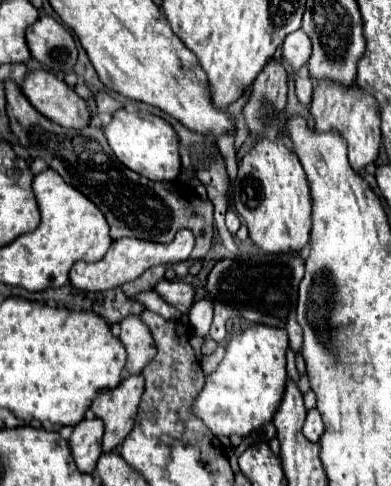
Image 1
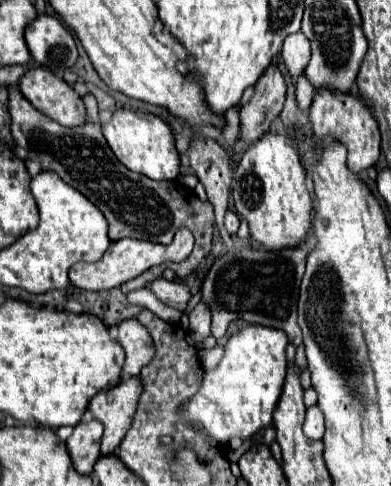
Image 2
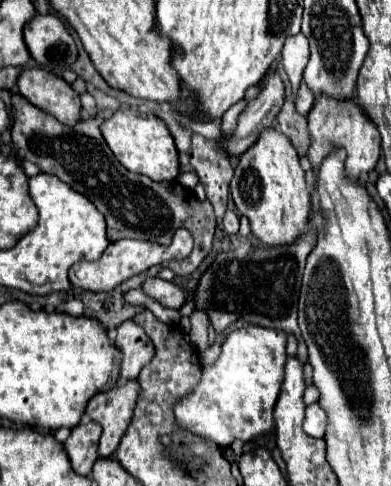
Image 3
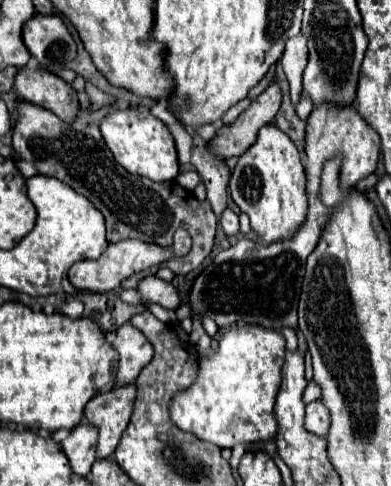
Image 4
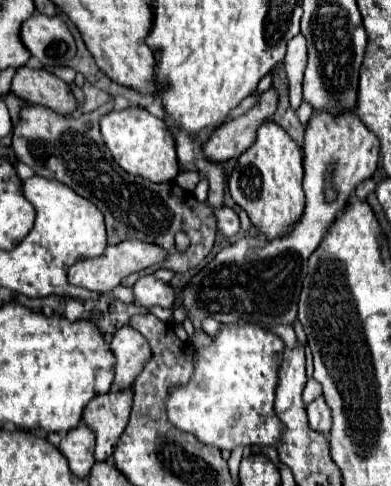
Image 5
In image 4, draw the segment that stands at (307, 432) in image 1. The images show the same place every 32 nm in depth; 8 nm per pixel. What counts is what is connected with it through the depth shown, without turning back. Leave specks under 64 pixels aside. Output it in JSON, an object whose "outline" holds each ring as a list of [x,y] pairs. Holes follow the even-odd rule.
{"outline":[[[316,400],[316,402],[306,406],[306,428],[308,428],[308,432],[314,432],[318,436],[326,436],[328,424],[330,424],[330,416],[328,416],[328,408],[324,408],[322,400]]]}

